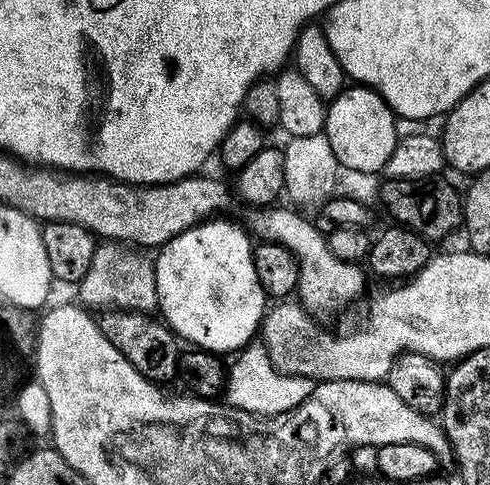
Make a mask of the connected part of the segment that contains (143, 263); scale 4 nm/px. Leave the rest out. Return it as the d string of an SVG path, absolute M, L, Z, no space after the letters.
M113 240L95 245L92 264L76 286L79 298L77 301L83 307L91 311L98 310L97 312L115 308L139 312L153 311L158 304L154 264L149 257L146 259L142 254L145 253L141 249Z

